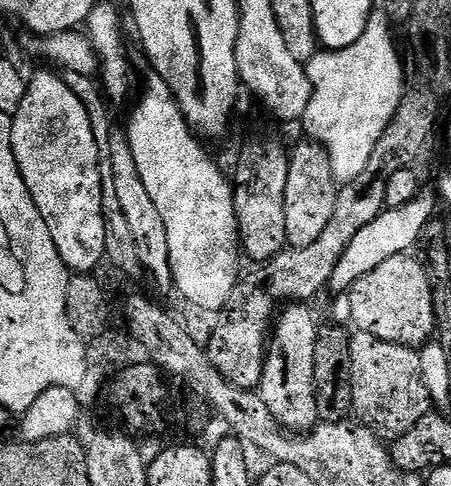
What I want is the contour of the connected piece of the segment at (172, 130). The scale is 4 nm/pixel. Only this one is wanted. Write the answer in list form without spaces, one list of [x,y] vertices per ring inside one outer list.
[[[149,75],[144,81],[142,97],[132,109],[126,136],[146,192],[166,223],[172,284],[175,292],[180,292],[190,304],[200,309],[219,311],[223,309],[226,299],[230,299],[230,291],[234,291],[242,262],[240,225],[236,222],[229,174],[223,173],[216,166],[215,159],[200,146],[201,138],[188,126],[188,120],[182,115],[180,104],[176,102],[168,84]]]

